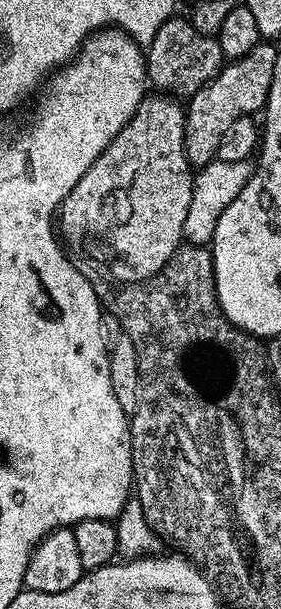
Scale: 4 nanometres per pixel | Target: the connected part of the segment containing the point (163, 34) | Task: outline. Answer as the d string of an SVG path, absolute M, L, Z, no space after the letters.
M180 17L167 18L162 28L154 32L154 40L146 47L148 80L157 91L172 96L191 96L214 77L225 65L226 59L215 36L198 32L191 20Z

